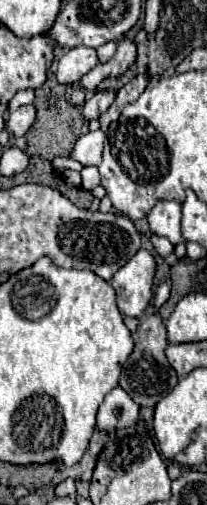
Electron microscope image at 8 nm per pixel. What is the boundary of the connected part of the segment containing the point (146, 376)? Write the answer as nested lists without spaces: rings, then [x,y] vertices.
[[[158,314],[144,316],[138,330],[134,332],[134,352],[124,362],[122,374],[120,374],[120,386],[130,394],[130,398],[138,406],[154,408],[158,404],[158,400],[162,400],[162,396],[170,394],[174,390],[174,386],[178,384],[176,370],[168,364],[166,354],[164,354],[166,346],[168,346],[168,340],[166,340],[166,328],[164,328],[162,318]]]

